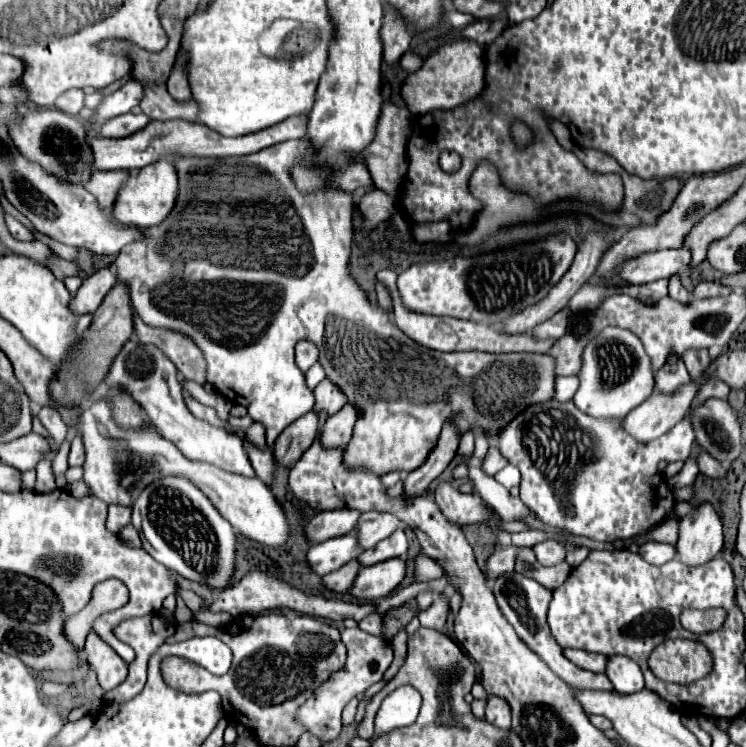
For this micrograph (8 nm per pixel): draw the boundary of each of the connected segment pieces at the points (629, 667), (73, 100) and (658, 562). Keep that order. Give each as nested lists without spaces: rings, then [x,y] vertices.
[[[610,656],[606,676],[610,678],[616,692],[634,694],[644,690],[644,676],[640,672],[640,666],[634,660],[628,660],[624,656]]]
[[[74,88],[74,90],[68,90],[64,96],[60,96],[60,100],[56,100],[56,108],[66,112],[66,114],[72,114],[72,116],[78,116],[78,112],[84,108],[84,90],[80,88]]]
[[[648,542],[644,546],[640,546],[638,554],[654,566],[662,566],[666,562],[670,562],[676,556],[676,548],[672,544],[660,544],[660,542]]]

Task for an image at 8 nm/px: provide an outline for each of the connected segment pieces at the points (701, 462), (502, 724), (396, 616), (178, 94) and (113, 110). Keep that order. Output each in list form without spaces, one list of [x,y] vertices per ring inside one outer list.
[[[700,452],[700,454],[696,456],[696,462],[698,462],[700,472],[704,472],[704,474],[710,476],[710,478],[722,478],[722,476],[726,474],[724,466],[722,466],[716,458],[712,458],[708,452]]]
[[[490,696],[486,706],[486,720],[500,730],[510,730],[510,706],[502,698]]]
[[[412,598],[408,602],[402,602],[400,606],[396,608],[390,608],[388,612],[384,612],[384,618],[382,618],[382,640],[388,640],[388,644],[392,644],[394,636],[406,628],[410,624],[410,620],[416,616],[418,612],[418,600]]]
[[[178,50],[176,54],[176,62],[172,66],[170,78],[166,82],[168,92],[176,98],[176,100],[188,100],[192,96],[190,92],[190,82],[188,82],[188,72],[186,72],[186,64],[188,64],[188,52],[186,50]]]
[[[130,80],[122,88],[118,88],[116,92],[104,98],[104,102],[96,108],[96,118],[92,118],[92,122],[100,124],[114,116],[126,114],[134,106],[138,106],[142,98],[144,98],[144,84],[138,80]]]

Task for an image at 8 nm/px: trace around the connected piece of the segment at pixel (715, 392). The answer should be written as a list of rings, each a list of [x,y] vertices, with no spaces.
[[[710,378],[710,380],[706,380],[704,384],[702,384],[702,388],[700,388],[700,392],[698,392],[698,400],[702,402],[702,400],[708,400],[708,398],[722,398],[722,400],[726,400],[726,396],[728,396],[728,392],[730,392],[730,388],[728,388],[728,384],[724,384],[722,380],[718,380],[718,378]]]

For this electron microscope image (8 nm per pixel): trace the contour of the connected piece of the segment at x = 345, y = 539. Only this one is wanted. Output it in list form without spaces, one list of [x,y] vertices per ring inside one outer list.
[[[346,534],[340,538],[332,538],[320,544],[312,544],[308,550],[308,560],[310,566],[316,574],[326,576],[340,566],[348,564],[348,560],[360,558],[364,548],[360,548],[360,542],[356,540],[354,534]]]

